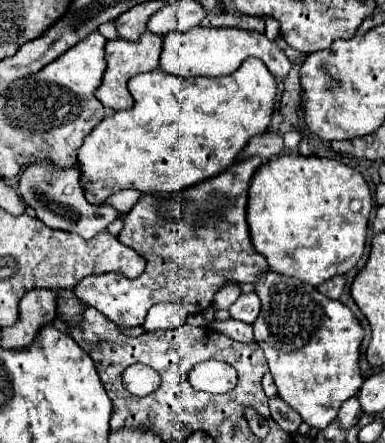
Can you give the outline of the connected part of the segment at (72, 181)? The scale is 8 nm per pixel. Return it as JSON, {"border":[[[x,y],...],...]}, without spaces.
{"border":[[[50,162],[30,164],[20,178],[20,196],[30,208],[36,210],[36,216],[48,228],[76,232],[84,240],[88,240],[88,238],[94,238],[98,232],[104,232],[106,226],[118,218],[118,212],[110,204],[102,204],[100,208],[88,204],[78,178],[80,178],[80,172],[76,168],[60,170]]]}

